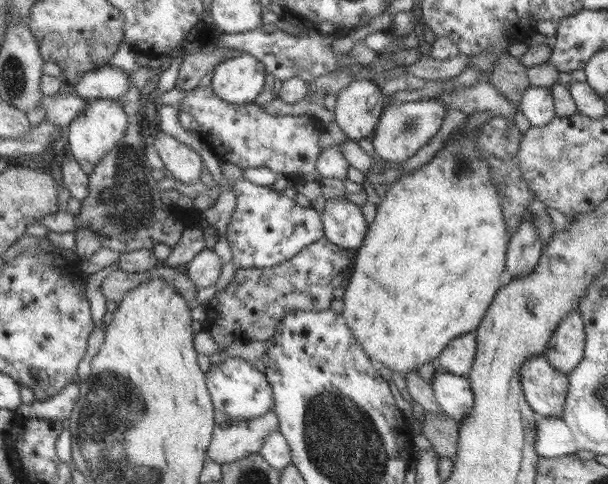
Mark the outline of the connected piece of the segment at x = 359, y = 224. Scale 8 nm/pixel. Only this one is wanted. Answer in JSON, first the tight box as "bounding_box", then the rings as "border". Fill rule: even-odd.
{"bounding_box":[320,196,368,249],"border":[[[344,196],[337,198],[329,198],[325,200],[323,214],[320,216],[324,231],[324,238],[333,243],[337,247],[343,249],[358,249],[365,237],[368,224],[363,220],[361,208],[347,201]]]}

